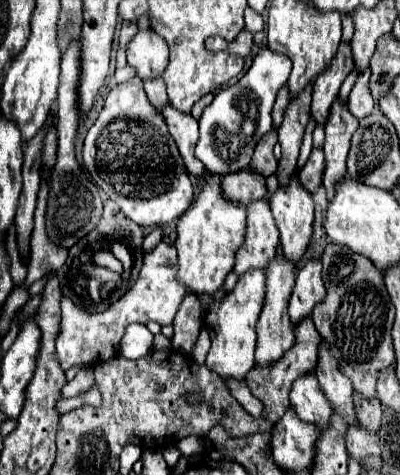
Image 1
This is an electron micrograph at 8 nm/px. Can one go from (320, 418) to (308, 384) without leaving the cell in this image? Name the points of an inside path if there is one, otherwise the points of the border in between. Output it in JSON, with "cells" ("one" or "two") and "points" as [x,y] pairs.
{"cells":"one","points":[[318,402]]}

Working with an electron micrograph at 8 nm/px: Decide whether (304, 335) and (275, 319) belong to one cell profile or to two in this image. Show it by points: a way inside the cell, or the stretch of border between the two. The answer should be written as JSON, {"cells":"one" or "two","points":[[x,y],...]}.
{"cells":"two","points":[[272,363],[280,360],[281,356],[284,356],[285,352],[288,352],[289,348],[293,347],[295,343],[295,326]]}

